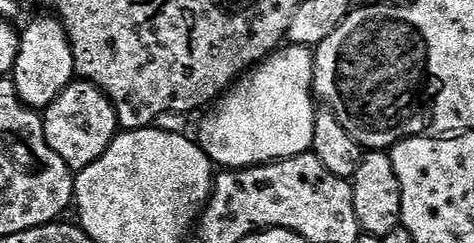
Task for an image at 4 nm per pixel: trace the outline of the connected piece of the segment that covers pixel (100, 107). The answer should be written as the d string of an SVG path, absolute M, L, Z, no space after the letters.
M76 79L47 108L42 109L45 142L49 142L49 150L63 159L65 166L78 174L97 162L109 150L120 131L119 119L111 100L95 84Z

